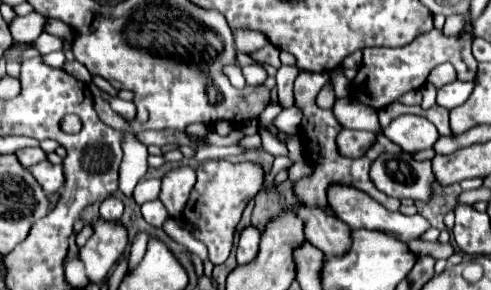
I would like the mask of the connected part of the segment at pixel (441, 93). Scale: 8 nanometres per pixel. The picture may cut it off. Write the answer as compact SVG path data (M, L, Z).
M454 81L454 83L448 83L444 85L442 89L438 89L438 105L446 107L446 109L454 109L458 105L462 105L470 93L472 93L472 87L474 83L468 83L468 81Z

